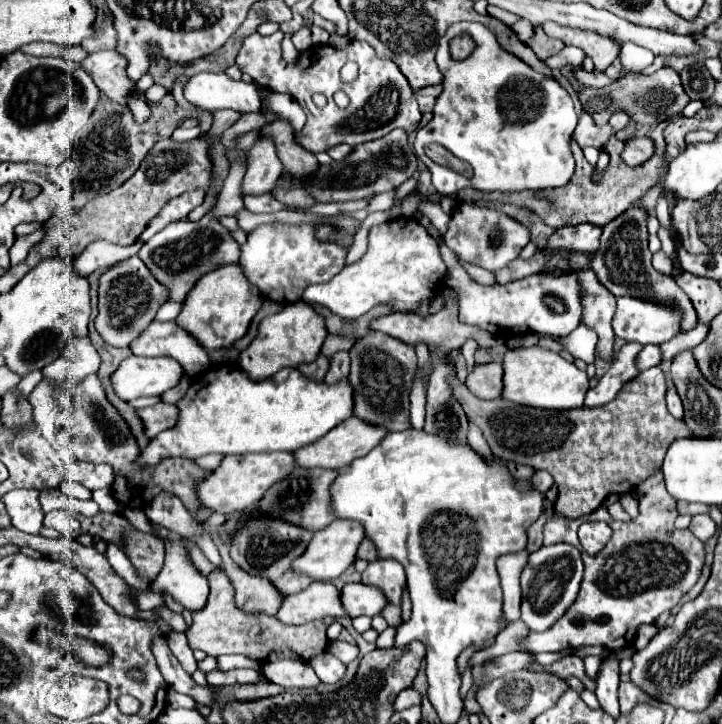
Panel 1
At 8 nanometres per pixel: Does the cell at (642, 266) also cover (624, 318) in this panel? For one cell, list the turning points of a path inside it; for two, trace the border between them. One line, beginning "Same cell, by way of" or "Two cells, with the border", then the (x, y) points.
Two cells, with the border (617, 298), (629, 296), (679, 309), (681, 314), (680, 333)

